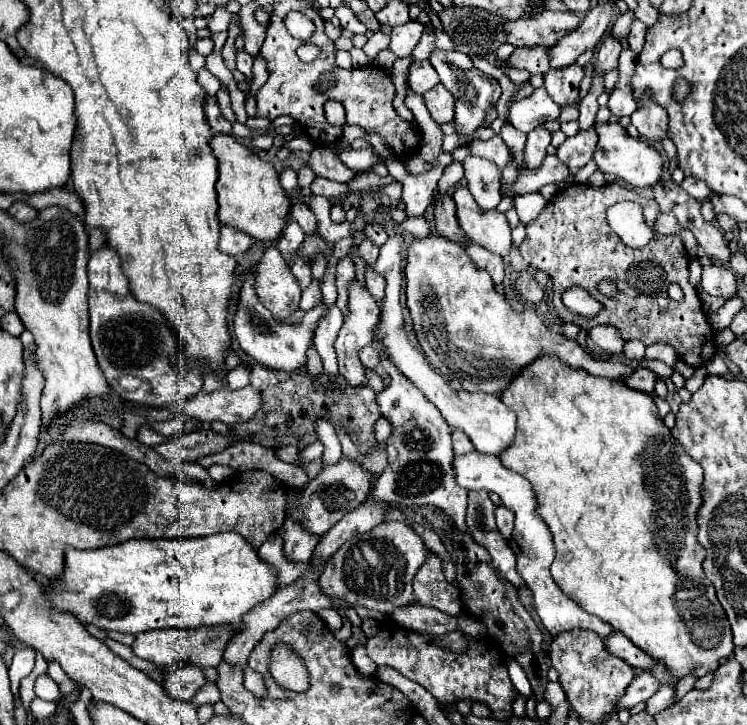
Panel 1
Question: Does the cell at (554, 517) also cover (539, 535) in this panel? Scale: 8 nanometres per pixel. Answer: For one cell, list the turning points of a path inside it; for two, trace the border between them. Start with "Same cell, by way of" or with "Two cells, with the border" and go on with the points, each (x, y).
Two cells, with the border (536, 497), (538, 502), (536, 513), (545, 521), (545, 524), (547, 524), (548, 529), (551, 531), (556, 548), (555, 558)

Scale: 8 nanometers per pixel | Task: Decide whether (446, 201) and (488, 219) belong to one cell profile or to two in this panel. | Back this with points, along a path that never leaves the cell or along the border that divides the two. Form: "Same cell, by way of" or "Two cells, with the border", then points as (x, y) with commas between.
Two cells, with the border (452, 196), (456, 204), (456, 215), (457, 220), (459, 221), (460, 229), (463, 229), (463, 232), (469, 237), (470, 241)

